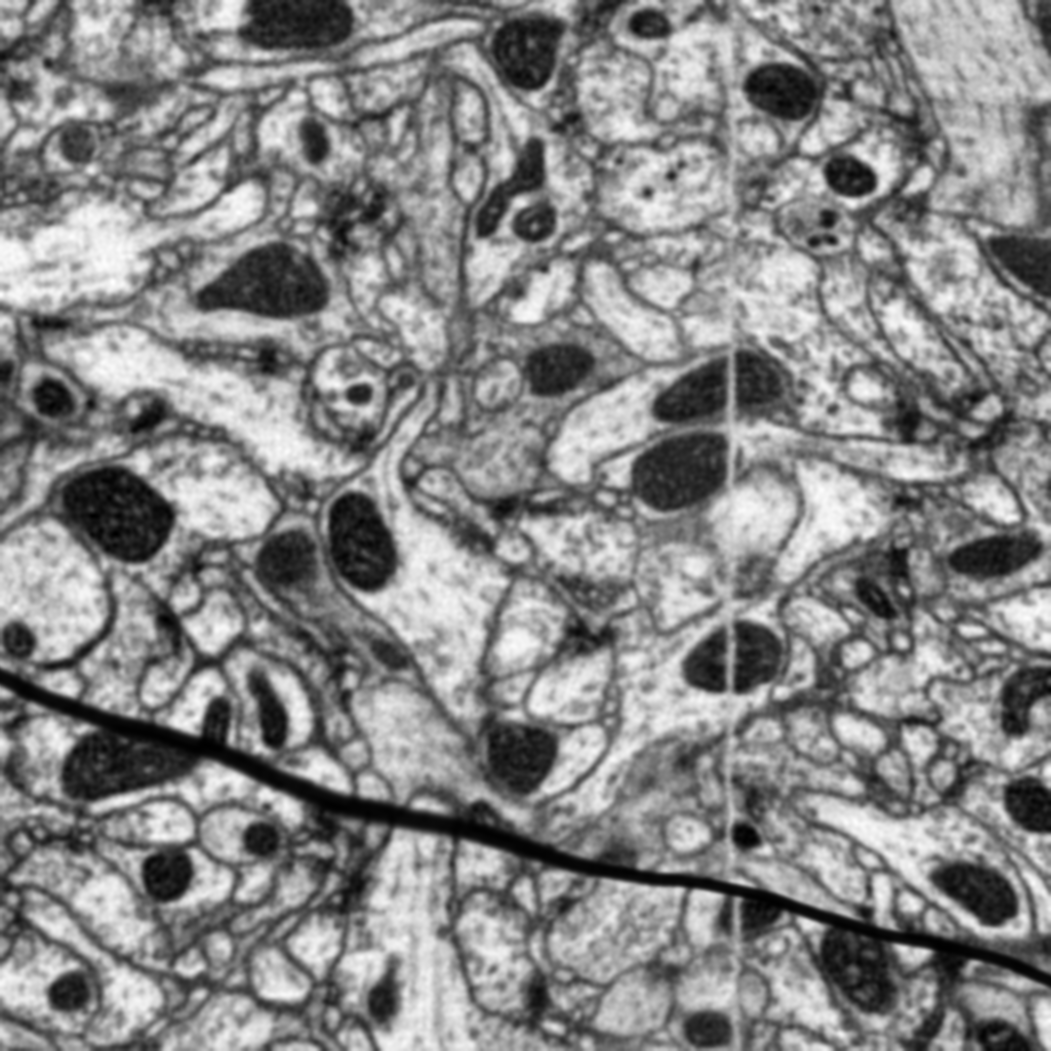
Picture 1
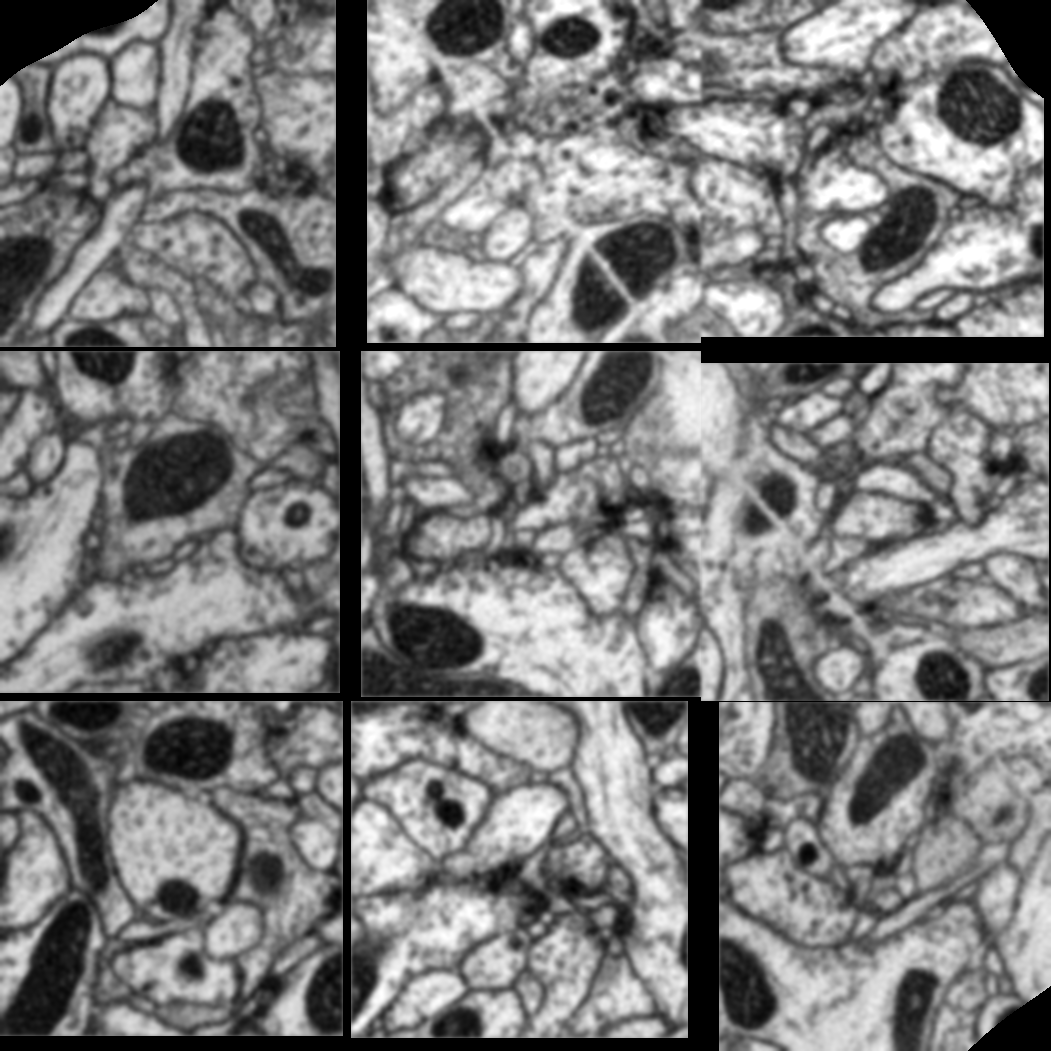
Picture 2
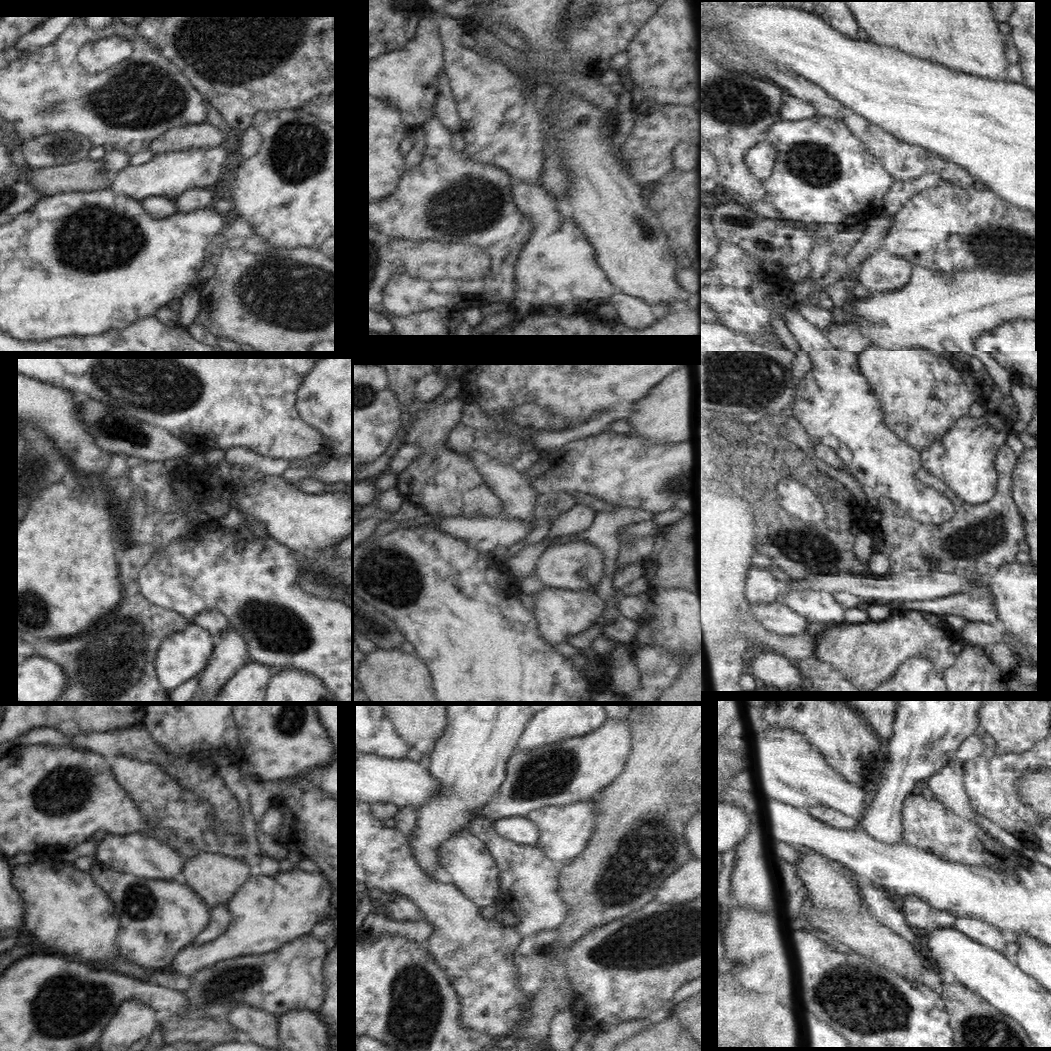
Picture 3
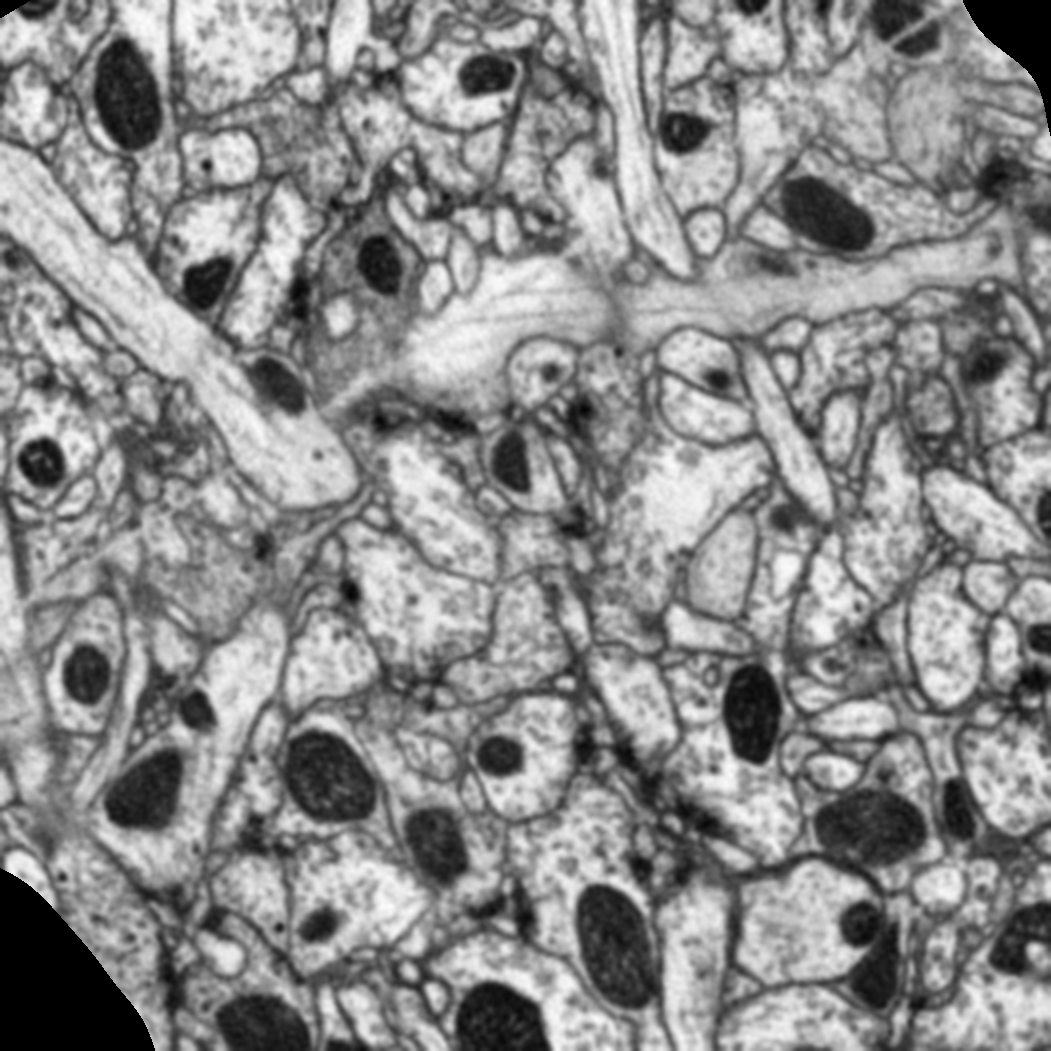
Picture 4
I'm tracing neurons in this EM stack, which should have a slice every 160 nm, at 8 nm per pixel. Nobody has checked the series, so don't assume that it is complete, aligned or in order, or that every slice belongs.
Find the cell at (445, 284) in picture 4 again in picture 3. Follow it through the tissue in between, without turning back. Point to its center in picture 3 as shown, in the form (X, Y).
(762, 589)

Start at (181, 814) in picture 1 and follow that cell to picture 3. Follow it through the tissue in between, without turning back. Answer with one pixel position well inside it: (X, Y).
(140, 856)

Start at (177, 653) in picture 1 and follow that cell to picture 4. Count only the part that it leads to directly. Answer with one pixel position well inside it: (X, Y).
(831, 770)

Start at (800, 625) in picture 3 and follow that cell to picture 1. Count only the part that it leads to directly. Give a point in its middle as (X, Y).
(857, 654)

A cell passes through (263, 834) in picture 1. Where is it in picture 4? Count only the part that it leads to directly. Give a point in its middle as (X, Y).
(990, 584)

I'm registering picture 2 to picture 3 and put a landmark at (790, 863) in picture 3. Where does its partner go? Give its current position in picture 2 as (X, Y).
(947, 631)

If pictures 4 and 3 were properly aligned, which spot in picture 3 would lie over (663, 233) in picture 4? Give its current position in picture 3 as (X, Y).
(736, 793)

